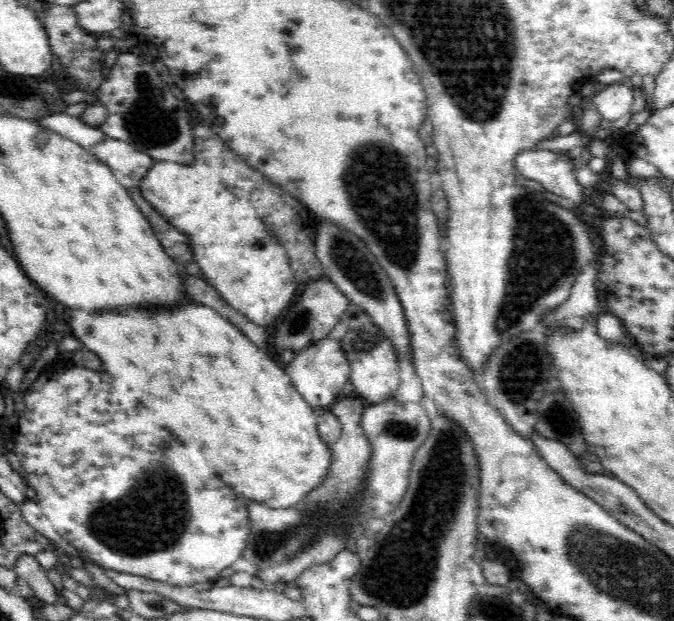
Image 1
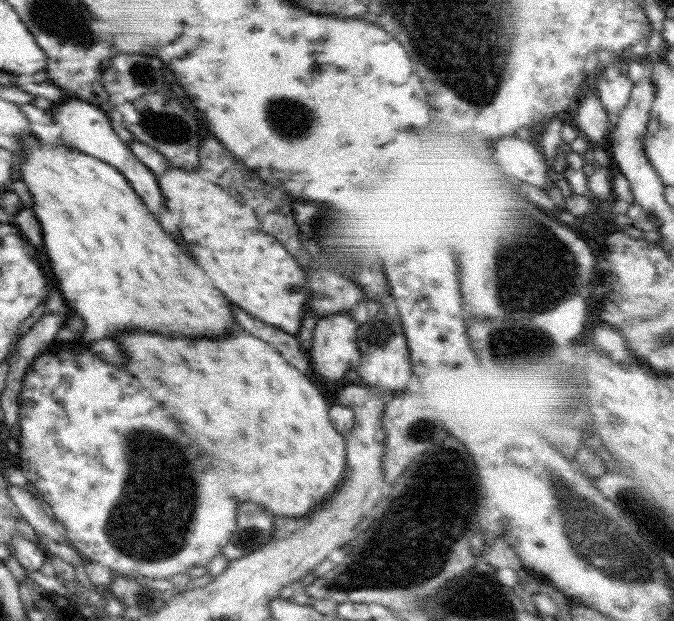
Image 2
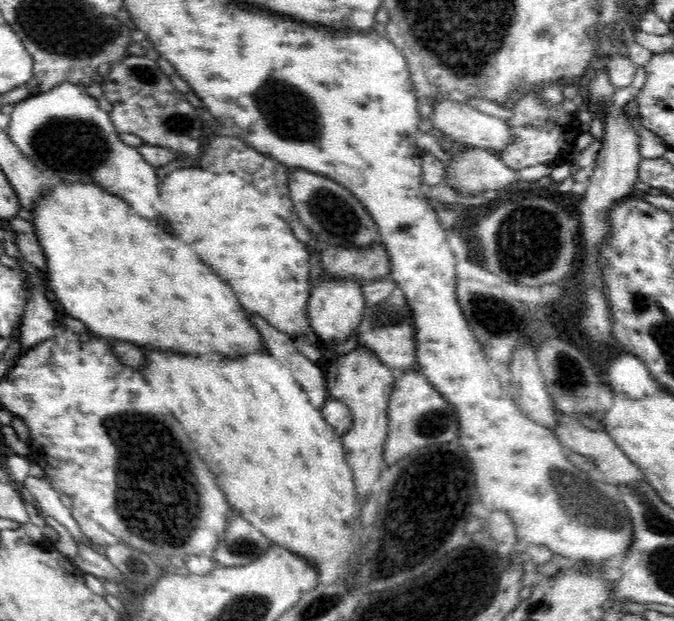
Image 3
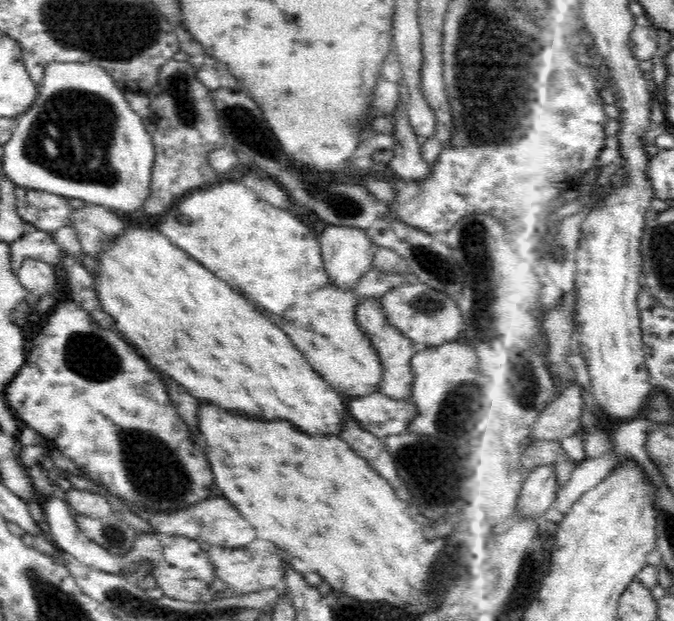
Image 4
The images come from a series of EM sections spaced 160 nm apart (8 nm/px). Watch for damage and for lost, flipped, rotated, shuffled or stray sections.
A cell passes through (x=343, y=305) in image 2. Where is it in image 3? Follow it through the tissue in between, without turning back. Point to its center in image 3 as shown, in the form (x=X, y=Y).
(x=371, y=262)

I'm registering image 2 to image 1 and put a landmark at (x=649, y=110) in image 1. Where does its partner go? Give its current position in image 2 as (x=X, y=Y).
(x=640, y=112)

